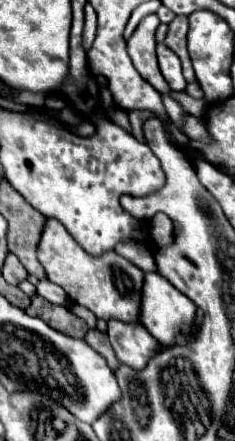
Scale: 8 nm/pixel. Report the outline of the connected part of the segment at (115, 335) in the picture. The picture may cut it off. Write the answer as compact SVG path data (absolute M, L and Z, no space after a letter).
M115 320L109 322L107 334L119 362L131 366L133 370L143 370L161 346L141 324L125 324Z

